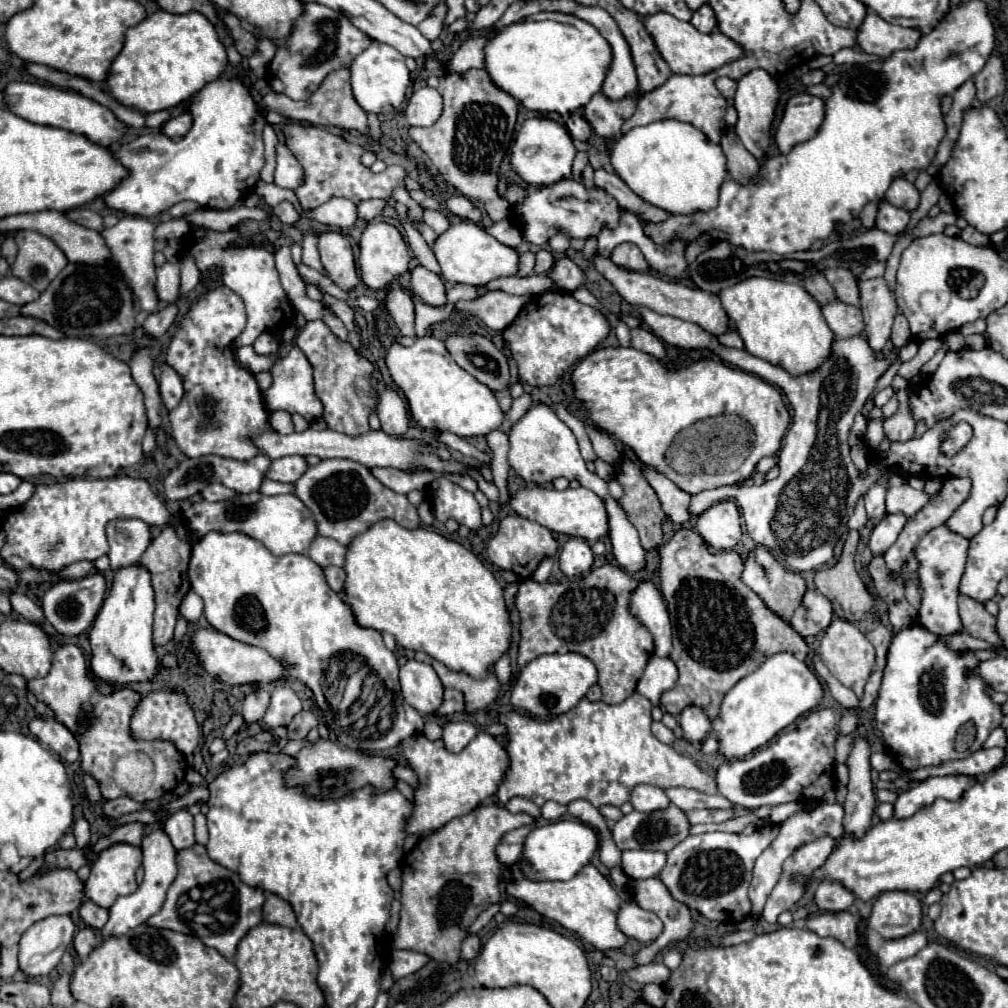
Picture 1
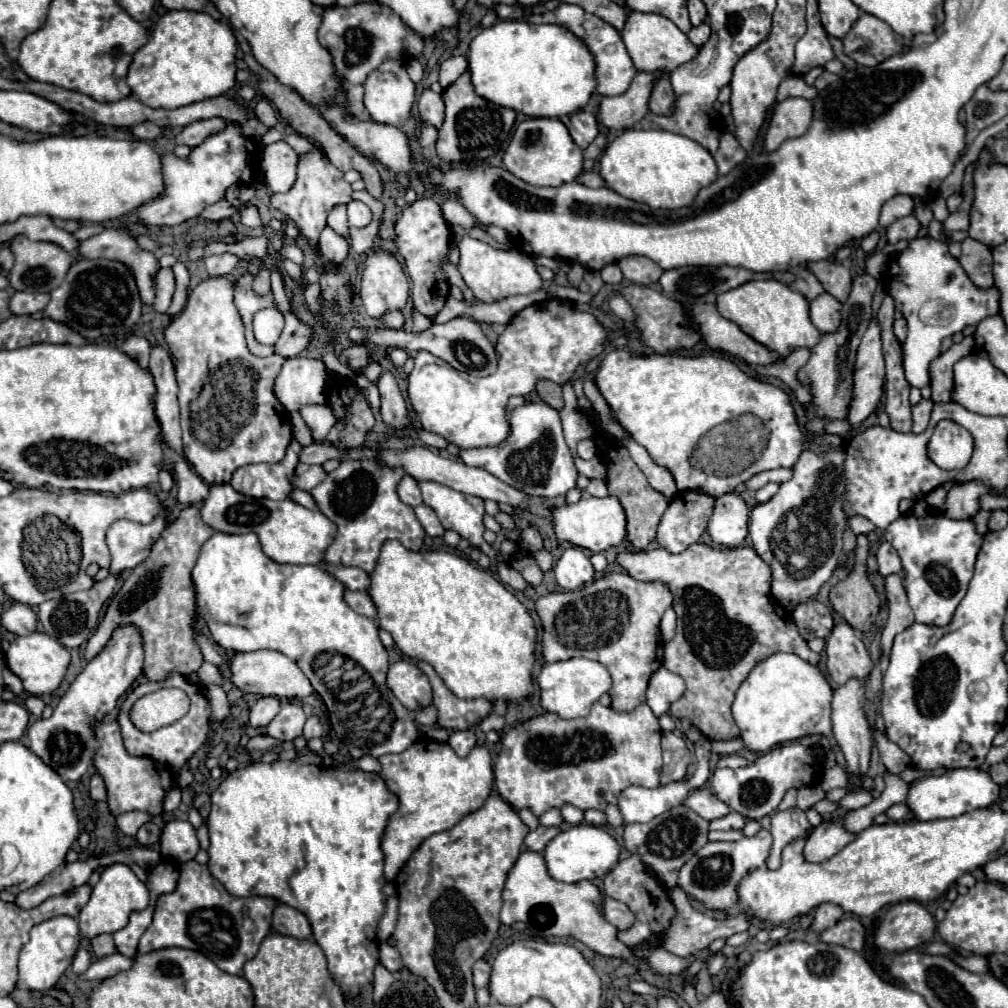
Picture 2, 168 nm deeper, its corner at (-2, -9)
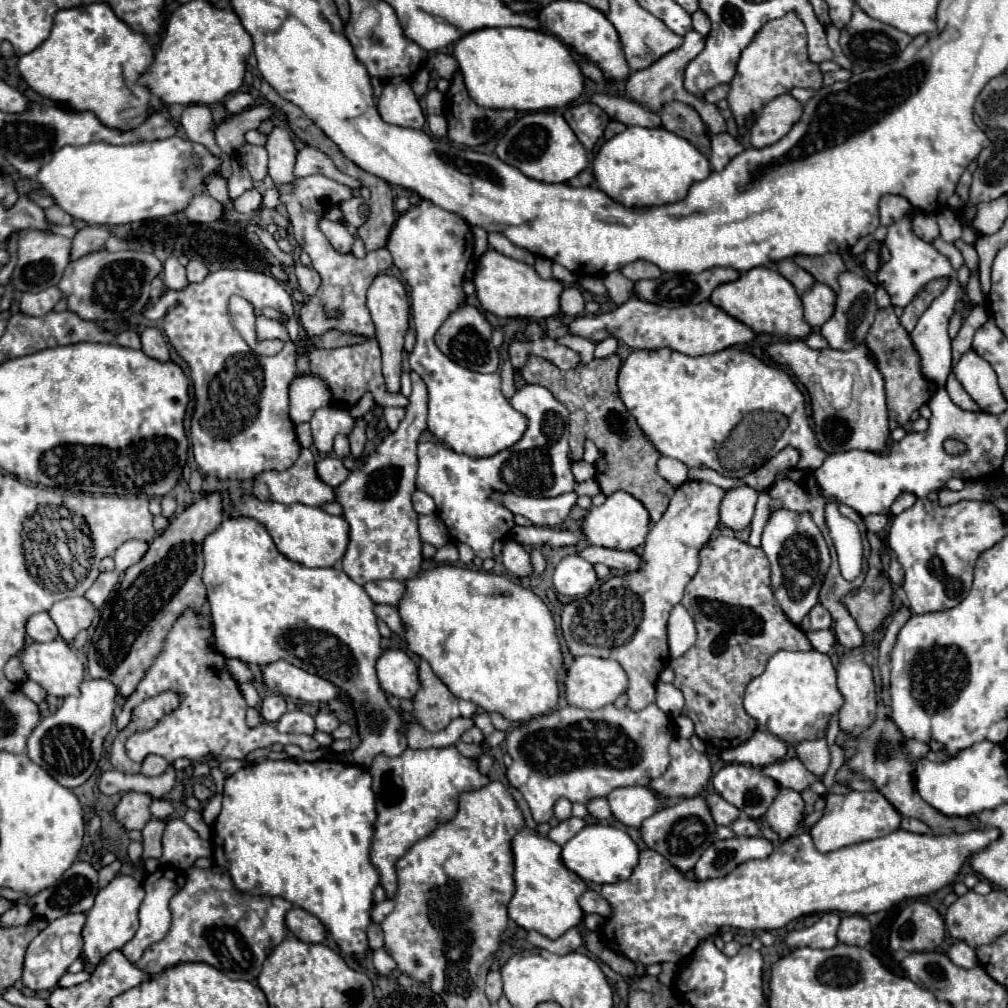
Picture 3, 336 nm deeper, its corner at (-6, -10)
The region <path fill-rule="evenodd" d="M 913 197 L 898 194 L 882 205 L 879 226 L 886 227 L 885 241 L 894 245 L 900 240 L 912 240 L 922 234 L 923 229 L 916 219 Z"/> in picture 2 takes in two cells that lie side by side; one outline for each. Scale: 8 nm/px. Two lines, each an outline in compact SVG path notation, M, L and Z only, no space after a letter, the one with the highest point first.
M902 194L893 196L882 205L879 216L879 226L887 228L890 224L893 224L895 220L900 220L900 218L905 218L909 216L909 214L912 214L915 207L913 197Z
M914 213L909 214L905 218L900 218L900 220L895 220L893 224L890 224L886 228L886 238L885 241L894 245L900 240L912 240L919 237L922 234L923 229L920 222L916 219Z

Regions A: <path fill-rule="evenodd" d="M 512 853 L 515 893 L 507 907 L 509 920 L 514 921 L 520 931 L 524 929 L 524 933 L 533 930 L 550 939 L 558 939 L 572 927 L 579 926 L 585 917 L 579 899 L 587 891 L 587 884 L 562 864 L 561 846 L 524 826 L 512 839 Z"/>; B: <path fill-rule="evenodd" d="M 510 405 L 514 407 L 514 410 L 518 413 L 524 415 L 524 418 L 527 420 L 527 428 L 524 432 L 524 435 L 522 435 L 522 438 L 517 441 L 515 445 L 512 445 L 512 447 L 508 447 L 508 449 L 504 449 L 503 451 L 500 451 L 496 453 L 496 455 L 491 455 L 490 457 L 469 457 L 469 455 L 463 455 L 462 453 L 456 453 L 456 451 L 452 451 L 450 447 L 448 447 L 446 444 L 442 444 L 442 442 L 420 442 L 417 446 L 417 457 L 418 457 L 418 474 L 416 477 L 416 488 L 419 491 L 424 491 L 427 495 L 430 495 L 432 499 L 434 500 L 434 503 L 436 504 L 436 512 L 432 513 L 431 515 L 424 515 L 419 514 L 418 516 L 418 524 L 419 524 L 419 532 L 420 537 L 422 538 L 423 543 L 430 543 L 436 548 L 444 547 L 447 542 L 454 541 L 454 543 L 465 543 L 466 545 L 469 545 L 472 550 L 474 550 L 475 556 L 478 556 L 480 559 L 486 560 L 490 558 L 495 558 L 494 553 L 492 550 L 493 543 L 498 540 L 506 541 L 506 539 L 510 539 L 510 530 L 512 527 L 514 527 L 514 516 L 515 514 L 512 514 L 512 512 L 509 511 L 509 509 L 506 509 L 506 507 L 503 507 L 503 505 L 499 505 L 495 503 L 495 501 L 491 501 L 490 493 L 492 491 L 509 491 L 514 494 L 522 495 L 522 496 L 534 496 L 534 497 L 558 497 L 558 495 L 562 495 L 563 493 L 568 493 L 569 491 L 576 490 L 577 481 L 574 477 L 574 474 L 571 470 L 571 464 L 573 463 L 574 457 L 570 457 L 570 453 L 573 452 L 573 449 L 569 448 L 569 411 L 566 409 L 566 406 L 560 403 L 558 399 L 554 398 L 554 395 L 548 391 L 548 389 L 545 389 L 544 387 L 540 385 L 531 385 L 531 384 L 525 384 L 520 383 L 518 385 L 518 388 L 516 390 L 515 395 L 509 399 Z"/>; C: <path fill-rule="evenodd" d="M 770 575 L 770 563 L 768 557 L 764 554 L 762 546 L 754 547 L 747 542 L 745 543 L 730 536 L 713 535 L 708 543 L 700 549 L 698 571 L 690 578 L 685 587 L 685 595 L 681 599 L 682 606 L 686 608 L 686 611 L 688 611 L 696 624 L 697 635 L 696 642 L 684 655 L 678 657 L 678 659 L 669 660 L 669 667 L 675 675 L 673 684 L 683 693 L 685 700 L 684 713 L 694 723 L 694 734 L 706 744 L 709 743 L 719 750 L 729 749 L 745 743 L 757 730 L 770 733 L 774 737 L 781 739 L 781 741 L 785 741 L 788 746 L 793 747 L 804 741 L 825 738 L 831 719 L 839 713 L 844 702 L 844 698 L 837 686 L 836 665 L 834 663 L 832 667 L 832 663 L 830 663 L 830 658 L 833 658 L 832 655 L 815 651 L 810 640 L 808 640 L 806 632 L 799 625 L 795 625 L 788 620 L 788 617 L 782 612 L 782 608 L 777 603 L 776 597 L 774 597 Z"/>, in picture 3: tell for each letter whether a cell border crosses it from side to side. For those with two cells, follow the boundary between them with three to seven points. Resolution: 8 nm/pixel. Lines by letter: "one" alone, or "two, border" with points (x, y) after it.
A: one
B: two, border (434, 513), (444, 524), (451, 539)
C: two, border (812, 649), (778, 650), (767, 661), (764, 670), (745, 685), (742, 706), (757, 729)

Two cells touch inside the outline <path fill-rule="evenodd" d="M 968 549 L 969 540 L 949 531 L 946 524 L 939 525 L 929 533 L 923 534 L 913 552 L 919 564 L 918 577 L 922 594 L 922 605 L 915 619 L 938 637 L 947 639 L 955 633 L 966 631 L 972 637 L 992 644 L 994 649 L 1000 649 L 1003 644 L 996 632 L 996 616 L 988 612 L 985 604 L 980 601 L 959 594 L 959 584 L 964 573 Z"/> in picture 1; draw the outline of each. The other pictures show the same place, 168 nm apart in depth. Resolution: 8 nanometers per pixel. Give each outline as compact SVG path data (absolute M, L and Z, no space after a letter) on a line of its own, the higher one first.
M946 524L935 527L929 533L925 533L914 549L914 556L918 561L919 587L921 588L921 608L916 613L915 619L926 627L930 633L938 637L949 638L955 633L963 631L962 620L959 614L959 584L964 573L969 549L969 540L952 533Z
M959 594L957 605L959 605L963 631L968 632L972 637L987 641L994 649L1000 649L1003 646L995 628L996 616L987 611L985 604L967 595Z

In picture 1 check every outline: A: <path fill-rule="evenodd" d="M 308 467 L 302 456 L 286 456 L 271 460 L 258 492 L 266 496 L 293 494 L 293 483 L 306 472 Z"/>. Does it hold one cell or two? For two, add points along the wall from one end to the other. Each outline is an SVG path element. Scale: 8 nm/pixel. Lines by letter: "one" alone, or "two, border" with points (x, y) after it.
A: two, border (265, 478), (280, 482), (290, 482), (292, 484)

